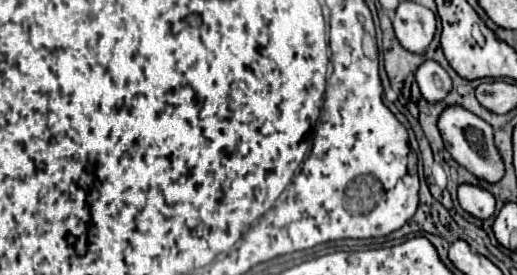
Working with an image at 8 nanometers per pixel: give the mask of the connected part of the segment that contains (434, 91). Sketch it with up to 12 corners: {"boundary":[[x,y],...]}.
{"boundary":[[434,59],[416,71],[424,99],[442,101],[452,89],[450,75]]}

